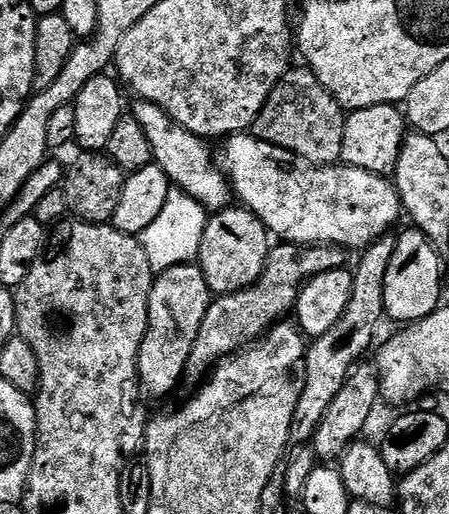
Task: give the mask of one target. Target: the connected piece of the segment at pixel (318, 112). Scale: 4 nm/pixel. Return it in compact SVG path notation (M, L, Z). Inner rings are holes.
M292 68L272 88L260 116L256 116L252 133L281 150L303 158L312 166L332 166L341 159L347 111L316 80L309 68Z

